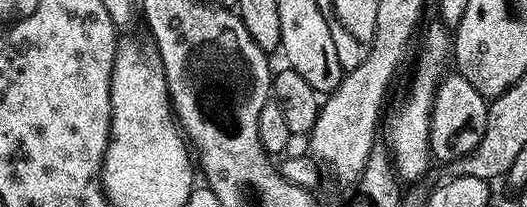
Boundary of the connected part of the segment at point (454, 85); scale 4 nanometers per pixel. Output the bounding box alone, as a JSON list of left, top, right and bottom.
[429,73,488,163]

